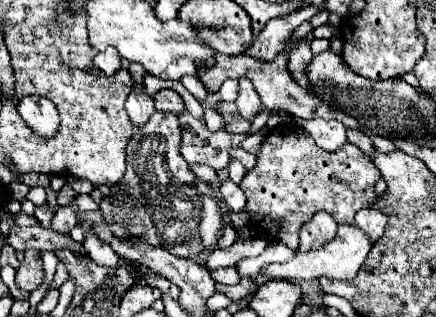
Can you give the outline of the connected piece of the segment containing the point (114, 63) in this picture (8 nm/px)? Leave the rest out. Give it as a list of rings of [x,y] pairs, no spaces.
[[[107,48],[105,52],[99,52],[99,54],[95,56],[95,60],[93,60],[93,64],[95,64],[105,76],[113,76],[113,74],[121,68],[119,62],[121,62],[121,56],[119,56],[119,52],[117,52],[115,48]]]

